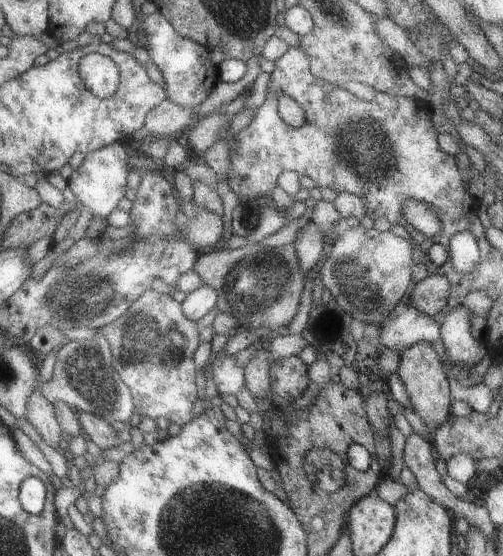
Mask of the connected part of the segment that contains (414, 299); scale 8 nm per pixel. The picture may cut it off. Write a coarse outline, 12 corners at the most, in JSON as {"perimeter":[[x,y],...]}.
{"perimeter":[[441,275],[414,282],[412,306],[433,317],[446,306],[450,282]]}

